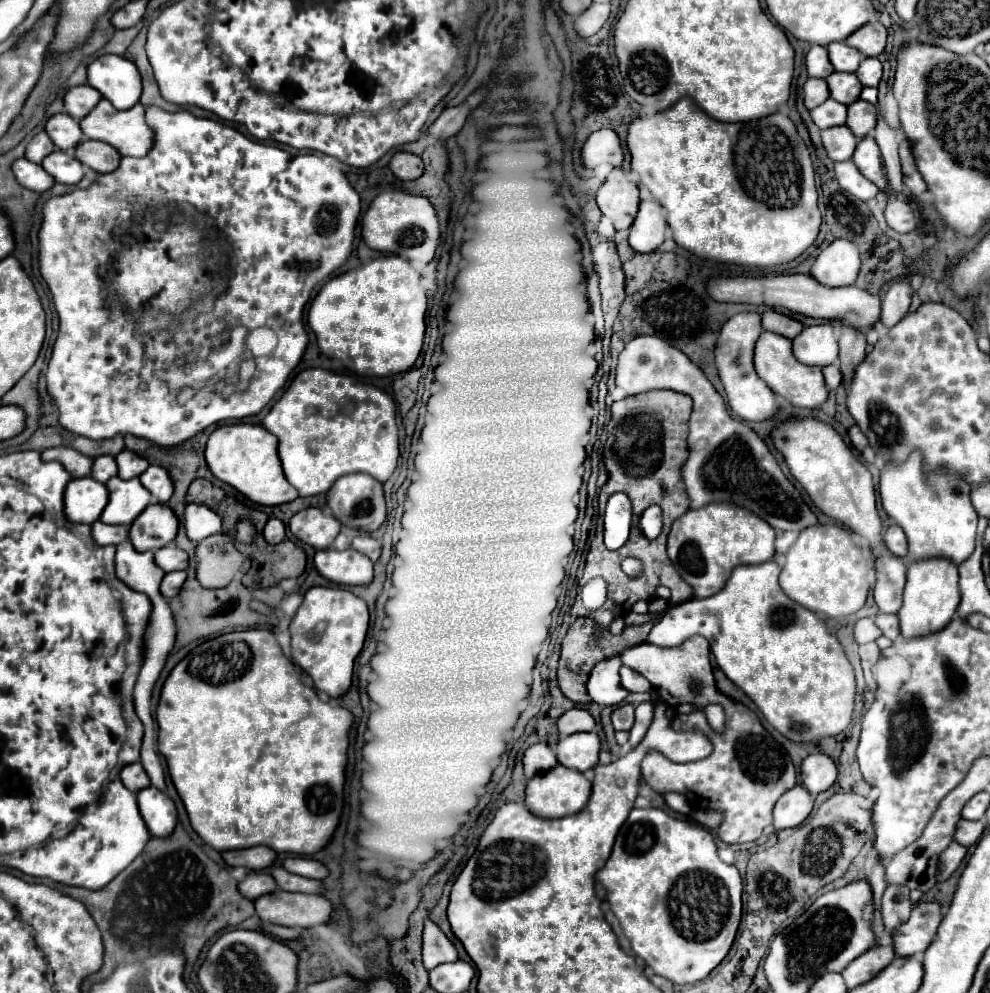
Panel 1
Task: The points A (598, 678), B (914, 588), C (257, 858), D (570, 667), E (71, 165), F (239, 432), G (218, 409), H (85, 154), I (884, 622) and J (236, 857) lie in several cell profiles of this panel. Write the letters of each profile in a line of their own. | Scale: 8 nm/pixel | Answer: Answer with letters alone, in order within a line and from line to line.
A
B
C J
D
E
F
G
H
I

